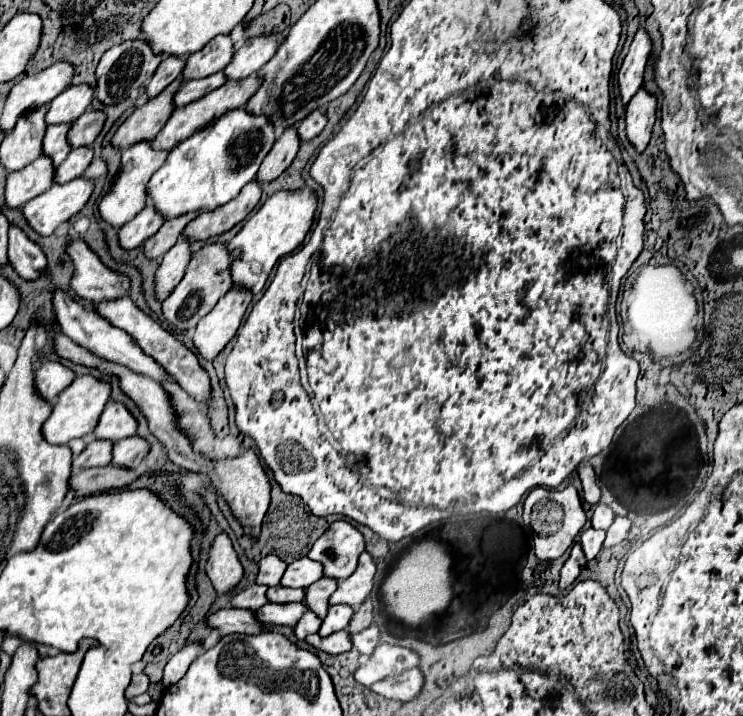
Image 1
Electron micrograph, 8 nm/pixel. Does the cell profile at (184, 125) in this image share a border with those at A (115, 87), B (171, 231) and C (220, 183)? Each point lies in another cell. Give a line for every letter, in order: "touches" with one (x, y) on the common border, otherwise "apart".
A: apart
B: apart
C: touches (207, 124)

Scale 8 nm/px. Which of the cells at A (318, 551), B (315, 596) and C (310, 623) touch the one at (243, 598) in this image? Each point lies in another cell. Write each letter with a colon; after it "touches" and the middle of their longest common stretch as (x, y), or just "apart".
A: apart
B: apart
C: apart

